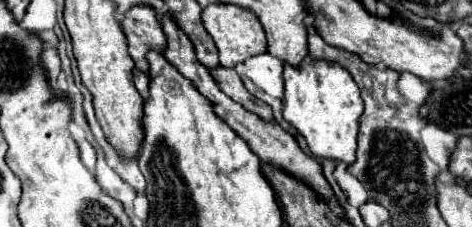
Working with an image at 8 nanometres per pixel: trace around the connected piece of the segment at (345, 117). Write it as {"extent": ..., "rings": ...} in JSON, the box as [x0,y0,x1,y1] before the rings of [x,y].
{"extent":[283,58,363,164],"rings":[[[313,58],[301,60],[297,66],[285,64],[283,68],[283,118],[305,136],[309,150],[317,158],[333,158],[351,164],[355,160],[357,128],[363,112],[363,100],[353,76],[337,62]]]}

